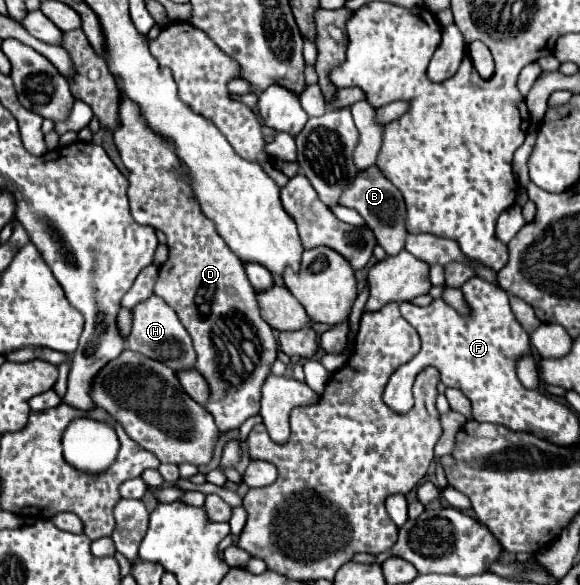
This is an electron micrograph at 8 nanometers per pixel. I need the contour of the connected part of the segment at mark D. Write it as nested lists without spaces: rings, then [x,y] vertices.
[[[122,96],[118,110],[120,126],[116,126],[114,130],[114,144],[122,156],[124,166],[130,172],[128,196],[130,196],[132,216],[136,222],[150,224],[168,236],[170,252],[168,260],[160,266],[160,276],[154,294],[164,298],[166,304],[174,308],[180,322],[190,332],[198,354],[196,370],[210,384],[210,400],[206,404],[206,410],[214,416],[218,430],[224,434],[228,430],[238,428],[246,418],[258,414],[260,388],[264,386],[264,380],[268,378],[270,368],[278,358],[278,340],[274,336],[274,330],[260,316],[256,290],[246,276],[242,260],[228,248],[228,244],[224,244],[224,240],[220,240],[216,226],[212,224],[212,220],[204,216],[202,208],[196,204],[196,196],[192,196],[192,176],[188,168],[184,168],[182,160],[176,158],[176,146],[172,144],[172,140],[154,134],[146,126],[146,120],[142,118],[144,116],[140,114],[138,104]]]

